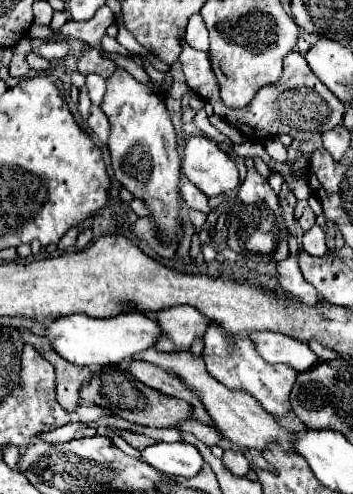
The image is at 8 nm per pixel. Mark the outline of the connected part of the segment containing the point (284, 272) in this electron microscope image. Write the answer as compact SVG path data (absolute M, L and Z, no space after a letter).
M289 234L289 258L287 260L281 260L277 262L277 274L279 274L279 284L285 292L289 292L291 296L307 302L307 304L315 304L319 302L319 296L315 292L315 288L311 288L311 284L305 282L299 266L297 266L297 260L293 258L293 254L299 250L299 244L295 240L293 234Z

